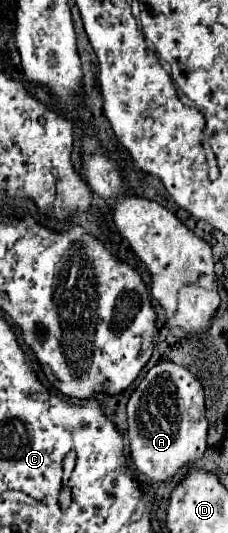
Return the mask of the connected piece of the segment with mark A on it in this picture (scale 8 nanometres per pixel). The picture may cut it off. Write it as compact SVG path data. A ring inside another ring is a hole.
M160 360L156 366L152 366L146 372L146 376L136 386L128 402L128 440L130 440L130 456L136 468L152 480L168 480L182 466L194 464L204 454L206 430L208 430L208 420L204 406L204 388L200 380L186 366L176 364L172 360Z

